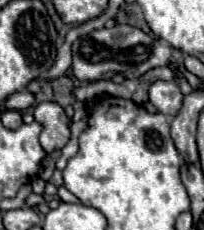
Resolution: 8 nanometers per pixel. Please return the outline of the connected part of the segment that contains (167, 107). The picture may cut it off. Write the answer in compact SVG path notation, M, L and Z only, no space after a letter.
M157 80L151 84L149 88L149 102L167 116L175 116L181 110L181 102L183 102L183 94L179 90L179 86L175 82L165 82L165 80Z

